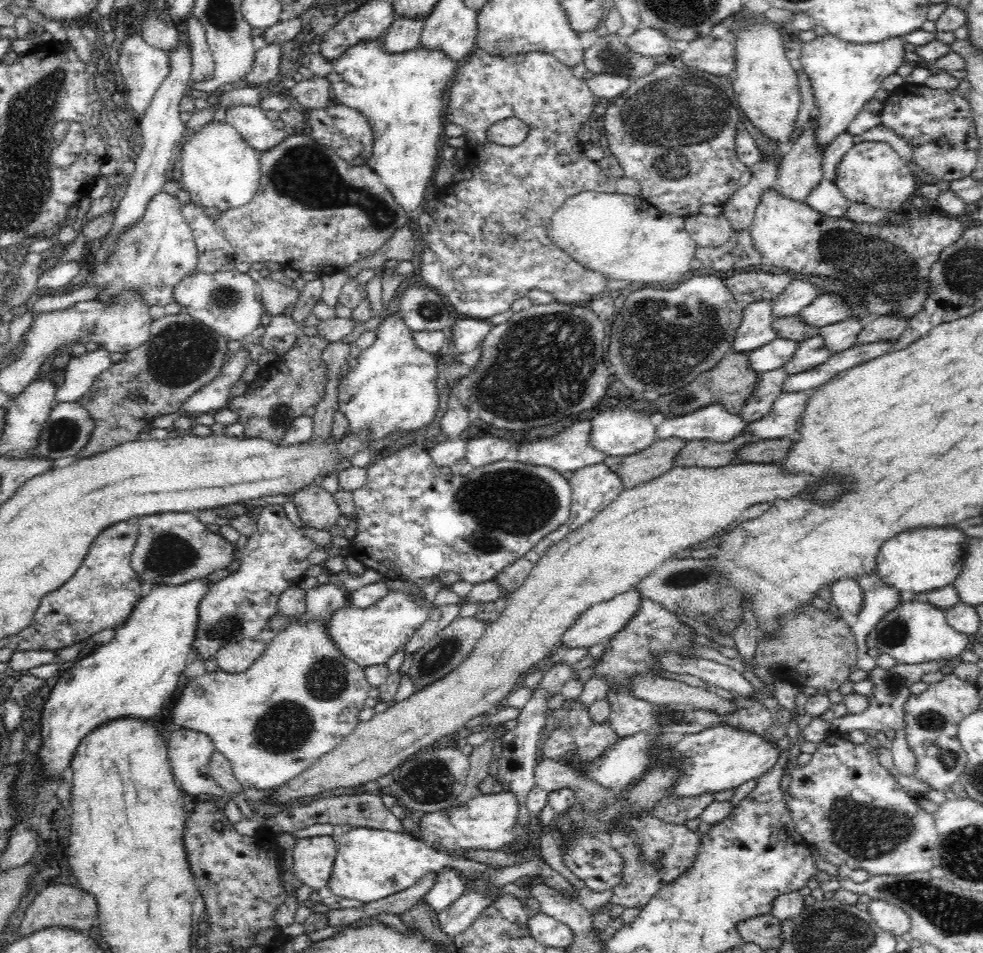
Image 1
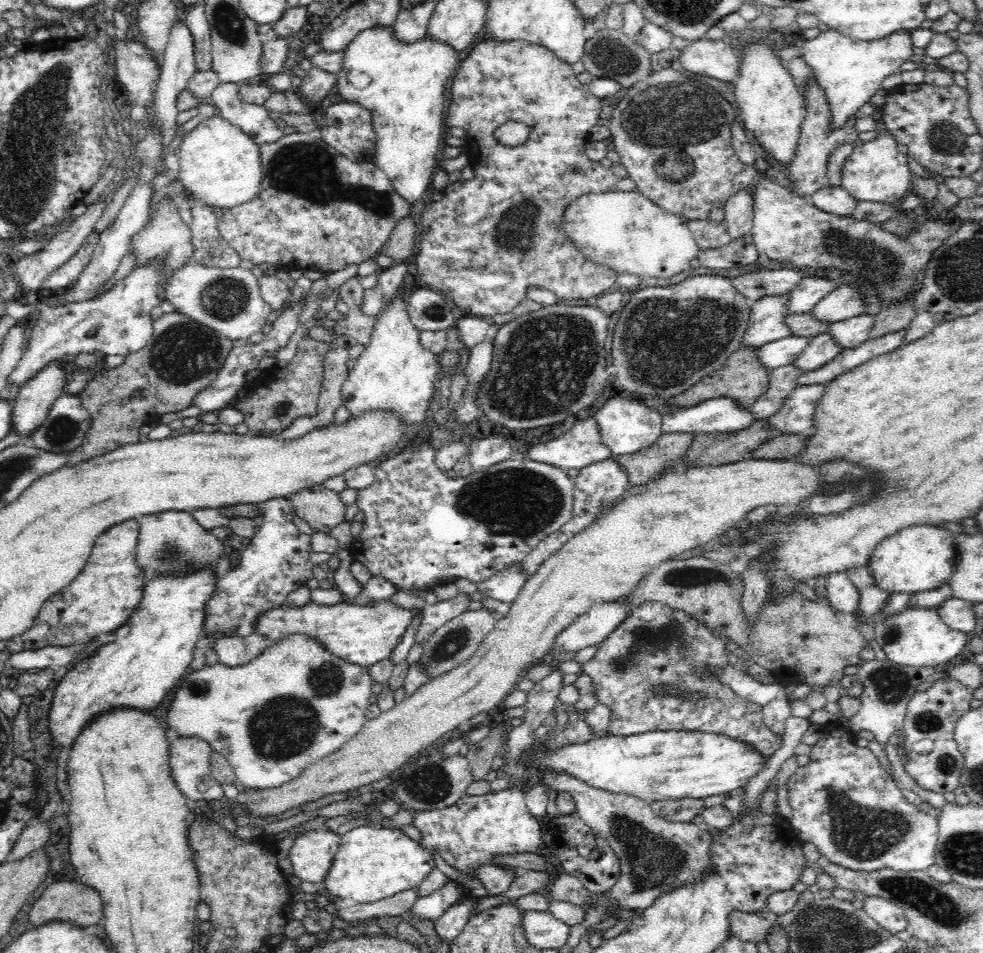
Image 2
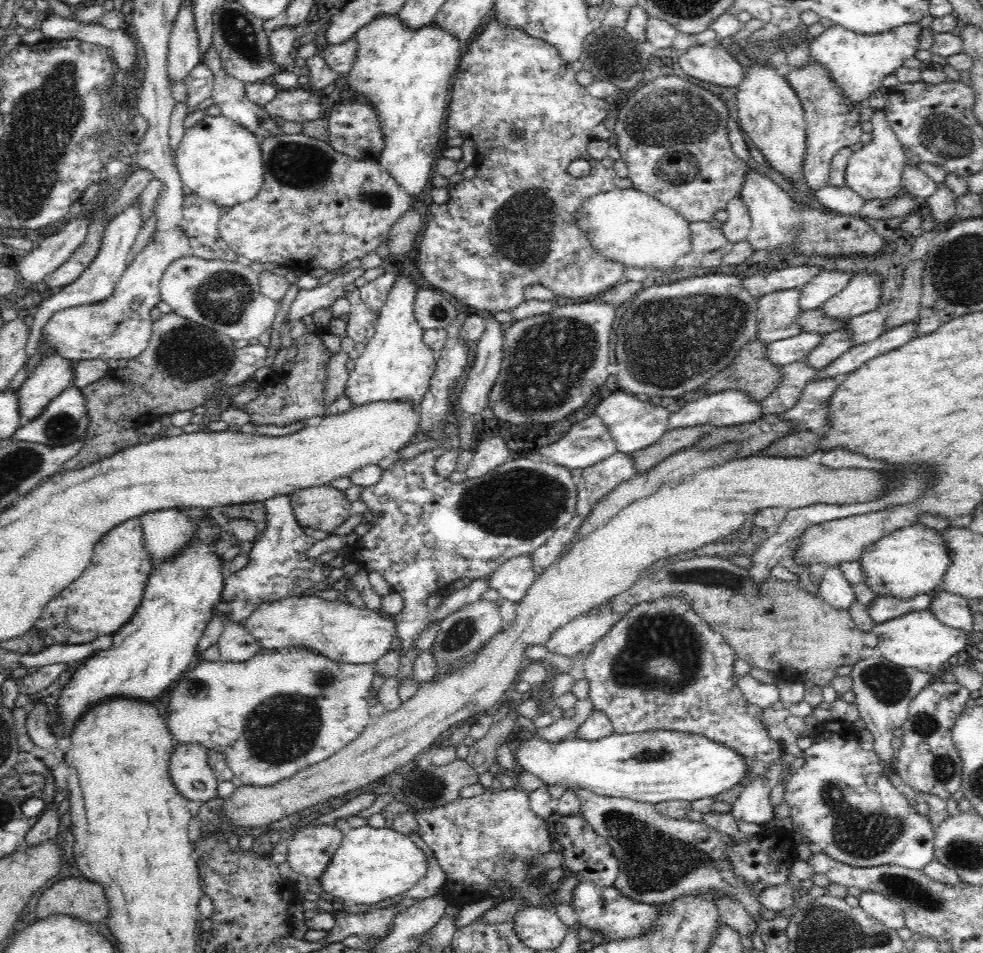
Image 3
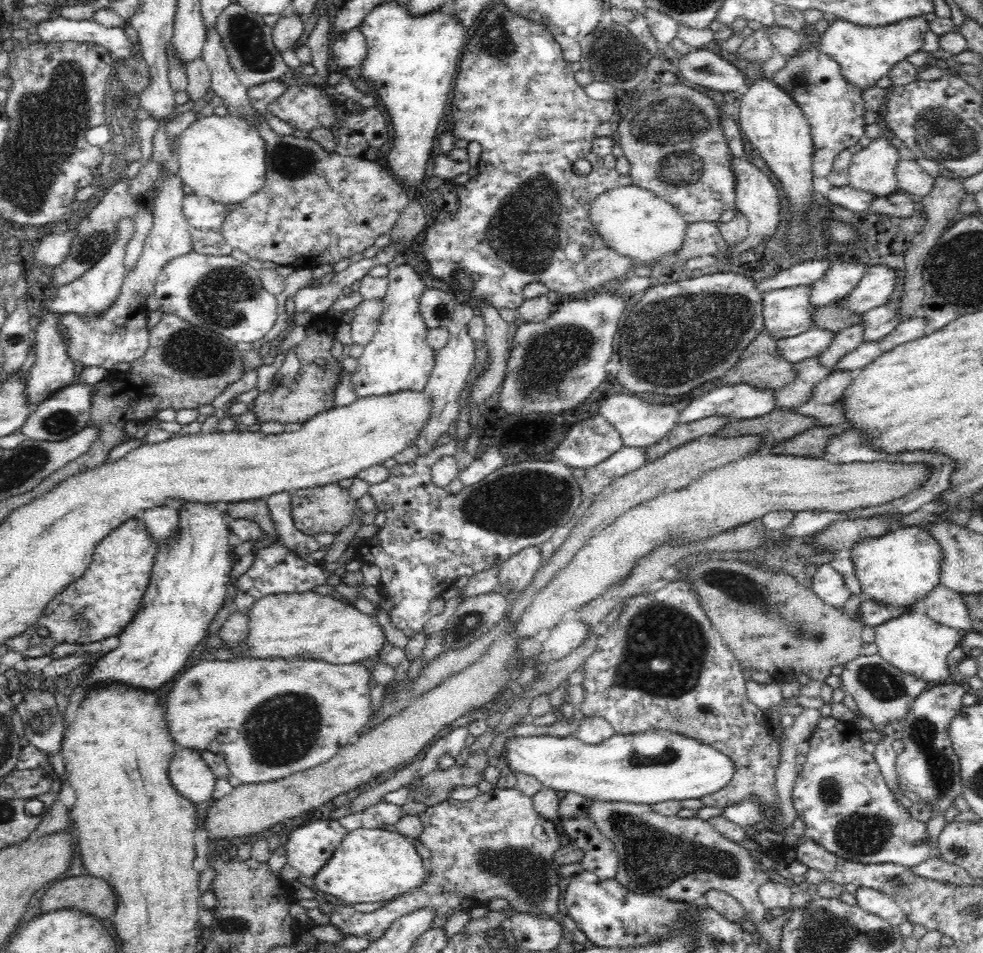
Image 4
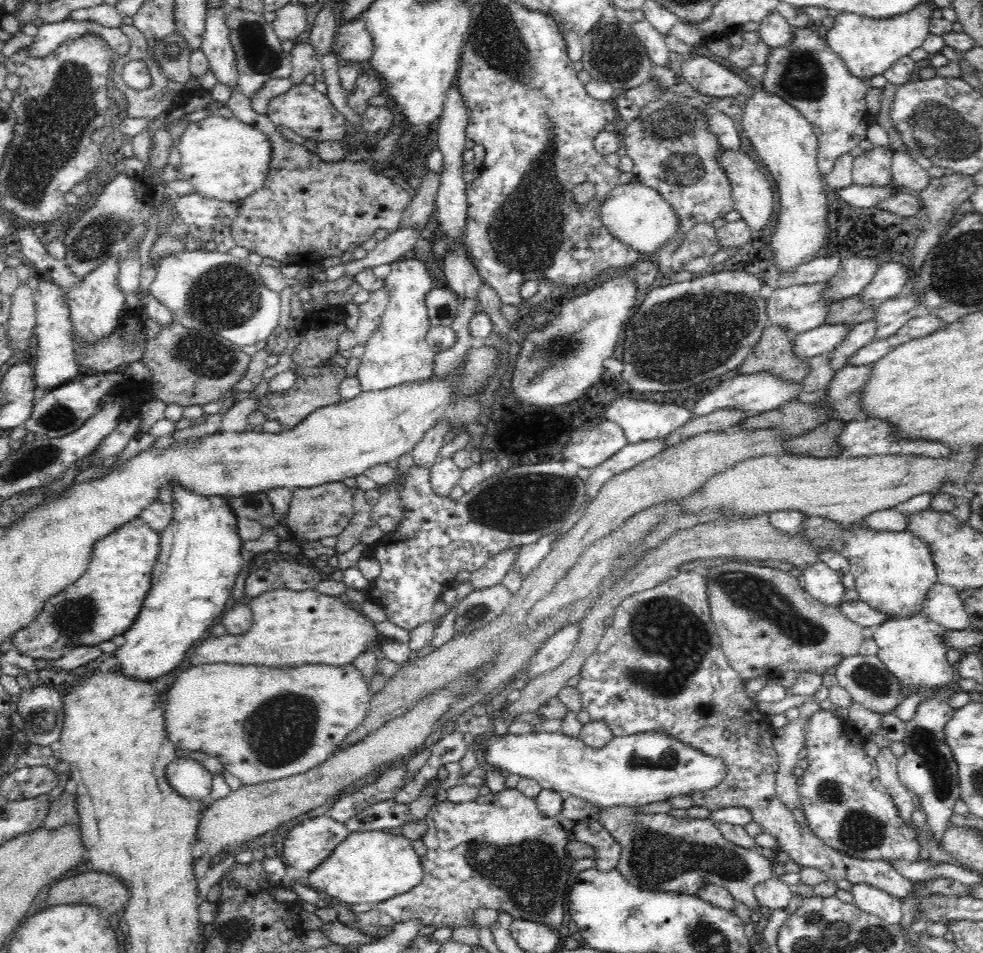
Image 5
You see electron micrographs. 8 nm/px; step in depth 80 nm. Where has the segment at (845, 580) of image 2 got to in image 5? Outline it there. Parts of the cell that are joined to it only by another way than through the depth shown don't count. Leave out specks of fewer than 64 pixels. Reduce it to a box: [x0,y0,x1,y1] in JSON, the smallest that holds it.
[800,562,847,606]

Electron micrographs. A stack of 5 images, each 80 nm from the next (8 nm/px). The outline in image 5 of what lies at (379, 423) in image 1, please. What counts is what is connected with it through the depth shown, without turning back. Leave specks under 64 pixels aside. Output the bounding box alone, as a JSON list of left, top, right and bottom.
[356,255,435,392]

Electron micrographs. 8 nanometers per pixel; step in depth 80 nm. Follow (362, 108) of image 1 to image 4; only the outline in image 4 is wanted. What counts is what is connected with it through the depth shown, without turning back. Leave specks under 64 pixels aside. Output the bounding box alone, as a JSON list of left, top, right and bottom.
[360,1,470,187]

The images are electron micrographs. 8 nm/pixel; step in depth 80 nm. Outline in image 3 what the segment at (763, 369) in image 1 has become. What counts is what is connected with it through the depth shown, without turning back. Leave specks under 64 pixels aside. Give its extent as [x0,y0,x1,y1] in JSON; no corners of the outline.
[766,331,822,368]

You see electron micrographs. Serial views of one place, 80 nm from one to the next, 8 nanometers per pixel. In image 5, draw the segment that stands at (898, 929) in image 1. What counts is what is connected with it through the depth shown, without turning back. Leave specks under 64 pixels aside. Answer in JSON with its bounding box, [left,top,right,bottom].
[852,883,902,924]

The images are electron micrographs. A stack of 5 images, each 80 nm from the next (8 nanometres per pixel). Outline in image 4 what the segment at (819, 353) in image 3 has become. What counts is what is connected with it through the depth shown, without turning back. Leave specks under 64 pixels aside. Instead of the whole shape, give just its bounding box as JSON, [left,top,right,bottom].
[816,323,864,370]

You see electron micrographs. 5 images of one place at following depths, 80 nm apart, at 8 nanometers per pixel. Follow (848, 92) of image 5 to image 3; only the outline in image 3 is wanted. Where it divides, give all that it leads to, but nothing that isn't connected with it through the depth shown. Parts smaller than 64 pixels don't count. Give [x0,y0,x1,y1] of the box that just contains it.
[785,58,865,191]

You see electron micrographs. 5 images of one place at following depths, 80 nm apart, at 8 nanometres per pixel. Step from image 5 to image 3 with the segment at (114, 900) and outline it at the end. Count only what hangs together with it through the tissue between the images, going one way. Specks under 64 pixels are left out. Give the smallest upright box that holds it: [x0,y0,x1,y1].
[38,876,110,922]

